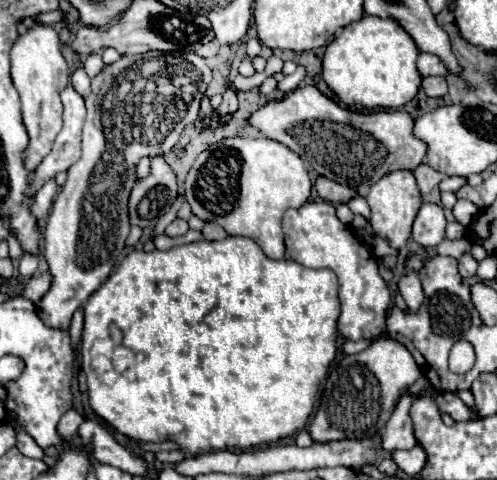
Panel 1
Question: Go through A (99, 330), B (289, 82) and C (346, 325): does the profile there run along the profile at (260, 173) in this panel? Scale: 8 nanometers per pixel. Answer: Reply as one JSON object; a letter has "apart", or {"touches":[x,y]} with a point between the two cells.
{"A":{"touches":[258,246]},"B":"apart","C":{"touches":[281,224]}}

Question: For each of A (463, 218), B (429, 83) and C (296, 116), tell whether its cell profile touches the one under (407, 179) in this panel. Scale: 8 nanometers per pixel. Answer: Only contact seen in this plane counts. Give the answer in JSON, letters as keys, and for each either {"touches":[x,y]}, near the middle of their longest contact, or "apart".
{"A":"apart","B":"apart","C":{"touches":[387,173]}}

